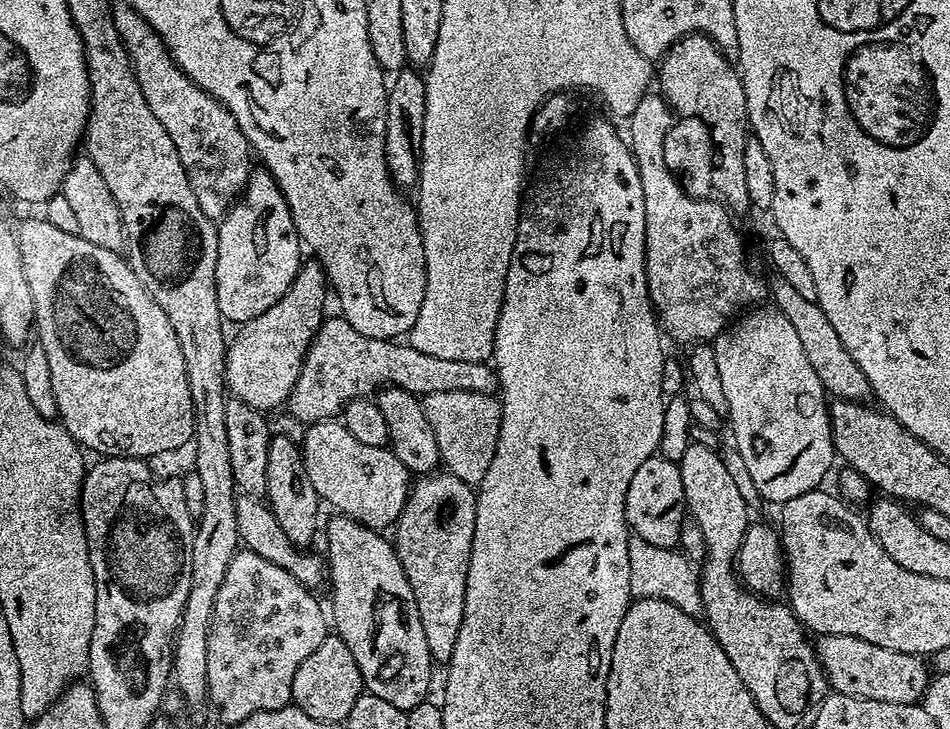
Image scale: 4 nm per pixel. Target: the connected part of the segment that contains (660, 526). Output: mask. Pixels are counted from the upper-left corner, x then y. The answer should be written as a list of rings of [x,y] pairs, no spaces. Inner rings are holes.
[[[657,454],[638,466],[630,480],[624,516],[631,533],[652,546],[673,549],[680,541],[681,520],[686,515],[681,470],[677,463]]]

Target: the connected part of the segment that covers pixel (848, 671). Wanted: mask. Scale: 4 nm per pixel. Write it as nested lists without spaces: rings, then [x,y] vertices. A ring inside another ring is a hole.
[[[830,634],[815,641],[816,658],[824,668],[829,689],[838,696],[866,698],[874,702],[919,704],[930,683],[930,668],[925,657],[886,650],[874,642],[862,642],[850,634]]]

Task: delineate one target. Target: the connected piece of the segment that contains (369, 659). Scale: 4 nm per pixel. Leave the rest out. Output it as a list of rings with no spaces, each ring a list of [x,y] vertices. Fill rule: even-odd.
[[[339,514],[333,515],[333,520],[328,524],[328,556],[326,555],[326,572],[327,575],[330,577],[330,584],[332,580],[332,612],[330,608],[330,620],[331,623],[334,625],[334,632],[335,635],[340,636],[346,642],[346,646],[350,646],[350,654],[354,654],[354,662],[358,662],[358,670],[362,674],[362,678],[364,679],[364,686],[365,689],[371,695],[377,696],[378,698],[383,698],[386,702],[391,702],[393,706],[398,706],[404,712],[409,712],[414,706],[418,706],[419,704],[425,703],[429,699],[428,696],[428,687],[432,684],[432,668],[434,669],[434,661],[432,655],[430,654],[430,646],[426,646],[426,634],[422,631],[422,618],[418,618],[418,602],[414,602],[414,590],[410,590],[410,582],[406,578],[406,574],[402,570],[402,562],[398,558],[398,554],[396,553],[393,541],[391,539],[388,540],[386,537],[387,535],[381,534],[377,529],[368,528],[365,524],[359,524],[356,520],[352,520],[348,516],[342,516]]]

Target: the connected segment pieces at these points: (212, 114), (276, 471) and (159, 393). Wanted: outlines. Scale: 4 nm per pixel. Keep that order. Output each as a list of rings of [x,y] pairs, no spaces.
[[[117,3],[112,17],[128,51],[138,86],[142,86],[142,98],[146,98],[146,106],[150,106],[154,118],[158,118],[166,134],[170,134],[170,142],[174,142],[174,150],[178,150],[178,162],[182,162],[182,170],[186,170],[186,178],[190,178],[190,190],[194,190],[194,198],[198,198],[198,206],[202,206],[202,214],[214,222],[219,221],[244,191],[248,173],[254,167],[248,139],[240,133],[230,110],[210,93],[203,92],[178,67],[162,38],[134,9],[127,3]]]
[[[273,435],[266,464],[266,503],[274,518],[278,518],[278,526],[282,526],[282,531],[285,532],[286,538],[290,538],[294,547],[298,550],[307,549],[308,543],[316,536],[316,527],[320,524],[322,501],[314,490],[310,477],[306,475],[301,445],[297,441],[295,444],[288,436]]]
[[[43,218],[37,220],[19,221],[16,228],[16,241],[18,242],[18,251],[22,254],[22,271],[26,274],[26,282],[30,286],[30,295],[34,298],[34,314],[36,315],[35,335],[40,335],[38,347],[46,354],[46,362],[50,366],[50,382],[54,382],[54,398],[58,398],[58,417],[59,423],[64,425],[64,431],[76,439],[76,443],[87,451],[98,452],[97,455],[103,457],[109,456],[128,456],[132,459],[148,460],[150,456],[158,456],[172,450],[182,447],[184,444],[191,445],[196,435],[196,427],[194,426],[194,414],[192,413],[192,399],[190,398],[190,386],[186,382],[186,362],[182,362],[182,346],[178,346],[178,334],[174,334],[174,326],[170,326],[170,318],[166,318],[166,314],[162,311],[162,306],[158,306],[158,302],[154,302],[154,298],[150,298],[150,294],[146,290],[146,286],[142,286],[142,282],[138,282],[138,278],[134,274],[134,270],[130,270],[127,259],[120,252],[114,250],[106,250],[106,246],[94,246],[94,242],[86,242],[86,238],[82,238],[79,234],[66,234],[66,230],[58,230],[56,226],[50,226],[50,222]]]

